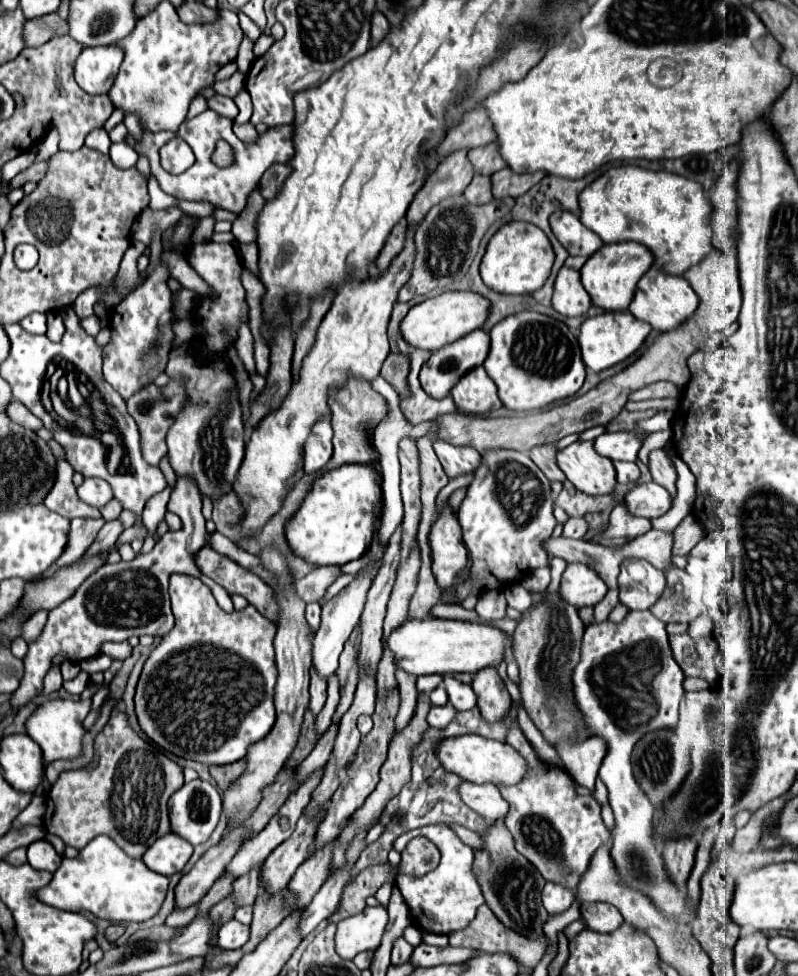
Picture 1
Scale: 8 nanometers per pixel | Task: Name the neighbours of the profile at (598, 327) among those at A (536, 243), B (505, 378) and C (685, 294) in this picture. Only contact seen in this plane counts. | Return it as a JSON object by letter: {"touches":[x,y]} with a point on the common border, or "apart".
{"A":"apart","B":{"touches":[581,353]},"C":{"touches":[640,319]}}

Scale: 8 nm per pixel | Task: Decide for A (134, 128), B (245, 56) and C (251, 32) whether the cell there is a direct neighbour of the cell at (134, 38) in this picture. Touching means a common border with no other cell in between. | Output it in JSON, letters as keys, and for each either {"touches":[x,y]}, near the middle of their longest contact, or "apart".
{"A":{"touches":[137,118]},"B":{"touches":[238,48]},"C":{"touches":[239,24]}}

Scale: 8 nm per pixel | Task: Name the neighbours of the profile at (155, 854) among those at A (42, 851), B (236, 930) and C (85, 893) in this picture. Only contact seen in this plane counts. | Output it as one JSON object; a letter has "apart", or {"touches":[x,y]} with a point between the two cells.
{"A":"apart","B":"apart","C":{"touches":[153,870]}}

